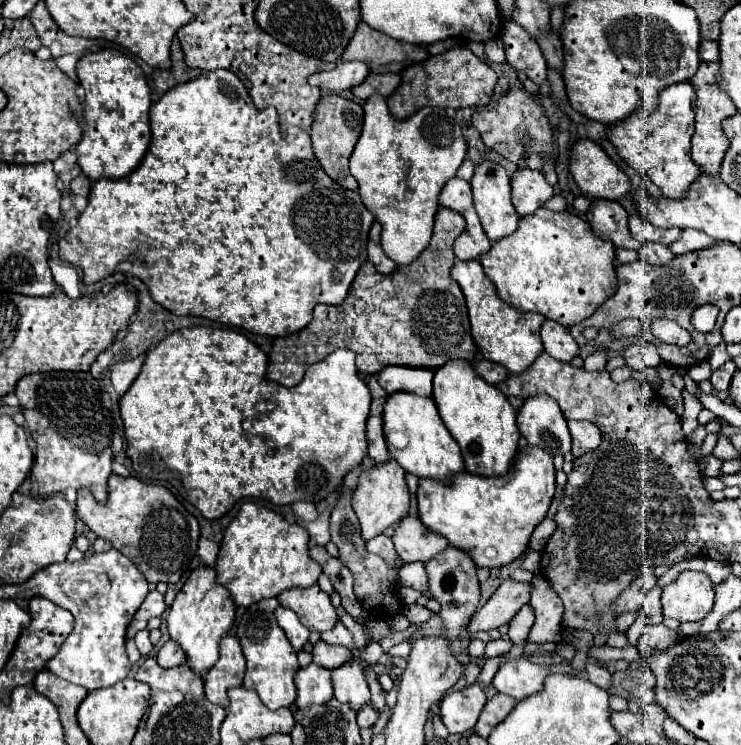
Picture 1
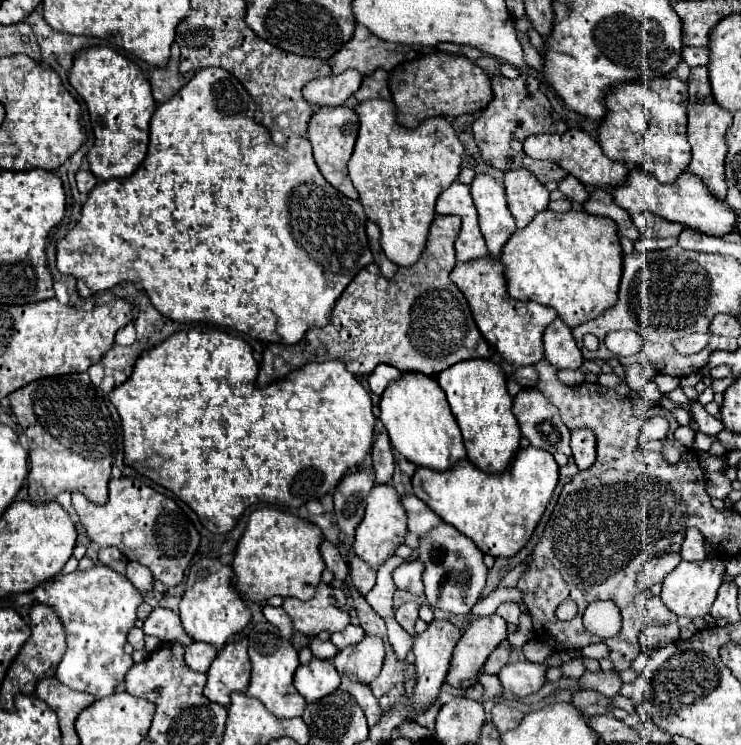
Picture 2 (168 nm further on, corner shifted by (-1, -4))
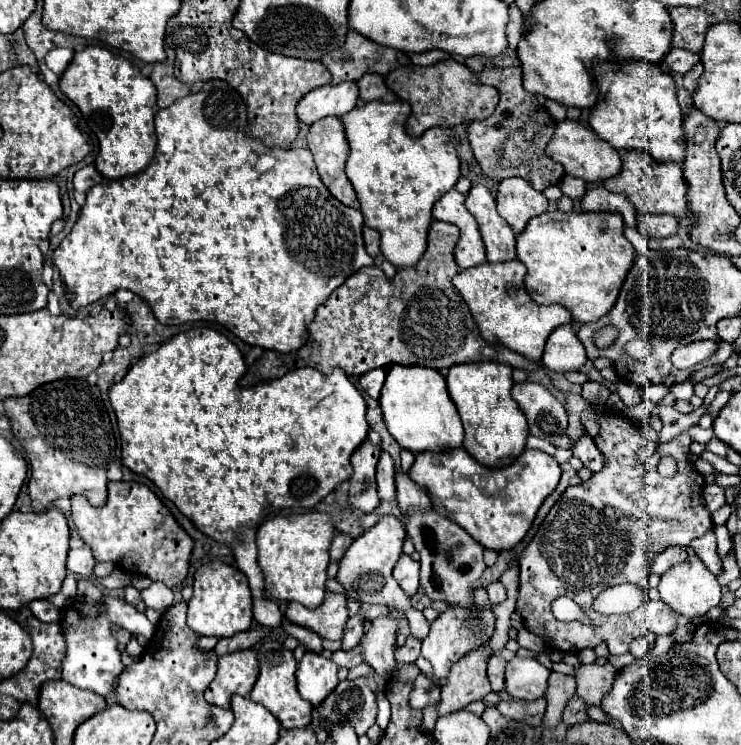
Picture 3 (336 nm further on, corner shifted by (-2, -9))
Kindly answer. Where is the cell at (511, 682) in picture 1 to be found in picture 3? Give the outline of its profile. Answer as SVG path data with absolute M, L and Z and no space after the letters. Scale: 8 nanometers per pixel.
M513 657L507 663L505 673L505 691L513 695L515 699L523 701L535 701L545 695L547 691L547 679L551 671L537 663L535 659L521 659Z

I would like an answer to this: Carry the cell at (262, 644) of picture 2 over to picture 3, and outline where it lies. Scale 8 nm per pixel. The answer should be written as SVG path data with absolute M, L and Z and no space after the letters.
M265 639L259 649L257 649L257 661L259 661L259 677L249 693L251 701L261 703L265 709L269 709L281 723L283 729L299 729L307 727L311 723L311 713L313 705L307 703L305 699L299 697L297 693L297 683L295 683L295 671L297 671L297 661L289 649L283 647L283 643L275 639Z

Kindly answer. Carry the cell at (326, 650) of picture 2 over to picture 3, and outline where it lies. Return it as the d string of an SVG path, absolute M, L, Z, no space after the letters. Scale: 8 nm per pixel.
M283 619L283 629L295 637L307 651L313 651L313 653L321 653L323 647L321 647L321 637L315 635L313 631L307 631L305 627L295 627L293 623L287 623L287 619Z

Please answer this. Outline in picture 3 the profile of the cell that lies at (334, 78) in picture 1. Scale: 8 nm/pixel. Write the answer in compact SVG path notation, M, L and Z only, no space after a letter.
M343 81L339 85L323 85L315 91L309 91L297 105L297 117L313 125L315 121L335 115L341 117L357 105L359 89L355 81Z

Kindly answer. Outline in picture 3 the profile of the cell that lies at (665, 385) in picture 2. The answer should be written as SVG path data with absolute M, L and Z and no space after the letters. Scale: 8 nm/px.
M647 385L643 389L643 397L649 399L651 403L659 403L667 393L669 393L669 387L665 387L665 385Z

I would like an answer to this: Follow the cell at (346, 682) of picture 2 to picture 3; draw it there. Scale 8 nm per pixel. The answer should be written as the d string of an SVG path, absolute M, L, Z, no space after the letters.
M355 647L355 649L351 649L351 651L335 651L331 659L333 659L339 667L351 669L351 667L355 667L355 665L361 663L361 659L359 659L359 647Z

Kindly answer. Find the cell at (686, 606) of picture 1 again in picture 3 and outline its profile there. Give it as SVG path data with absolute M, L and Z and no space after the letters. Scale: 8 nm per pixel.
M689 557L683 565L679 563L679 567L673 567L671 571L667 571L667 575L661 577L659 595L661 595L661 601L667 603L673 611L693 619L693 617L705 615L711 607L719 605L721 587L717 583L717 577L703 565L699 557Z

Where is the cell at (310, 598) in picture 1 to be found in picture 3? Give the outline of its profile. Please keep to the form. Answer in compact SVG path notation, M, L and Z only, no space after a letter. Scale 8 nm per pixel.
M327 591L325 601L317 609L307 609L301 603L291 601L285 619L293 625L315 631L321 639L339 641L347 623L347 597Z

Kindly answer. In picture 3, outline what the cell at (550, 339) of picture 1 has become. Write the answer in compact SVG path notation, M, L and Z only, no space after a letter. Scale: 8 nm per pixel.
M559 325L547 339L543 365L555 373L579 371L587 361L585 349L579 343L571 325Z

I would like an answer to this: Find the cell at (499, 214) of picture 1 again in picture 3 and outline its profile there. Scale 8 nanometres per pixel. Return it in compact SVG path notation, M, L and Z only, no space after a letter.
M473 185L465 201L467 209L475 215L481 237L487 247L487 261L501 263L515 259L515 233L509 223L497 213L493 193L483 185Z

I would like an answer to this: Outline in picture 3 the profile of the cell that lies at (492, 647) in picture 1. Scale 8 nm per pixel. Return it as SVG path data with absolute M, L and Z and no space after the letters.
M491 655L489 667L487 667L487 677L493 687L493 691L501 691L505 687L505 665L507 661L501 655Z

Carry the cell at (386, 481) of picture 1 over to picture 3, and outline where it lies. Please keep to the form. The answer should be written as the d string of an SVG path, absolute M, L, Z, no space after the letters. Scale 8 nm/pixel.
M381 515L381 519L367 529L363 535L359 535L351 547L347 549L347 553L343 555L341 563L339 563L339 573L337 573L337 581L345 587L347 597L361 601L361 603L383 603L387 607L393 609L401 609L405 613L405 617L411 623L411 633L417 639L425 639L430 630L430 623L423 617L421 611L413 609L409 605L409 597L401 591L401 587L395 583L391 571L397 565L399 557L401 557L401 547L405 541L407 533L405 533L405 525L395 517L395 515Z

